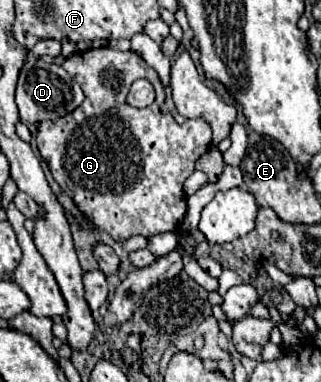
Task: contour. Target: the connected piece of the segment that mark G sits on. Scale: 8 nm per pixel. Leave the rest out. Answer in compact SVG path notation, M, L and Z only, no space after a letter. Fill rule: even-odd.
M105 46L105 48L91 48L91 50L87 50L87 52L77 52L77 54L73 54L71 58L67 58L67 60L63 62L63 68L65 68L67 74L69 74L71 78L75 78L75 82L81 86L81 90L83 90L83 94L85 94L85 100L81 102L81 106L77 106L77 110L69 112L65 118L59 118L59 120L55 120L55 122L53 122L53 120L45 120L45 122L39 124L37 148L39 148L41 158L49 164L49 170L51 170L55 182L61 186L61 190L77 204L77 208L79 208L95 226L103 228L103 230L105 230L107 234L111 234L117 242L123 242L123 240L127 240L127 238L131 238L131 236L137 236L137 234L141 234L141 236L145 236L145 238L151 238L151 236L161 234L161 232L175 232L175 230L179 230L181 224L183 224L183 220L185 220L185 214L187 214L187 200L185 200L185 192L183 192L183 182L185 182L187 176L195 170L195 162L199 160L199 156L203 156L203 154L209 150L209 146L211 146L211 126L209 126L205 120L201 120L201 118L197 118L197 120L187 120L185 124L177 124L175 118L173 118L169 112L161 112L161 104L165 102L165 88L163 88L163 84L161 84L161 80L159 80L159 76L157 76L157 72L155 72L153 68L149 68L149 66L145 64L145 60L139 58L135 52L119 52L119 50L113 50L113 48L109 48L109 46ZM137 78L147 78L147 80L151 80L151 84L155 86L155 92L157 92L155 102L153 102L149 108L145 108L145 110L131 110L131 106L127 104L127 92L129 92L129 88L131 88L131 82L137 80Z

